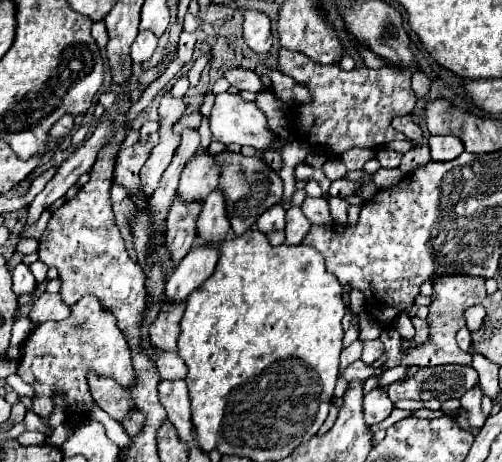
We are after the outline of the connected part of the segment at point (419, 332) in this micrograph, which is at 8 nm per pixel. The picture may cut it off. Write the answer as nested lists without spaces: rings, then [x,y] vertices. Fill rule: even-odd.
[[[413,316],[411,322],[413,322],[413,326],[415,326],[415,336],[413,336],[409,342],[411,342],[411,344],[421,344],[421,342],[425,342],[425,340],[429,338],[427,322],[421,320],[421,318],[417,318],[417,316]]]

